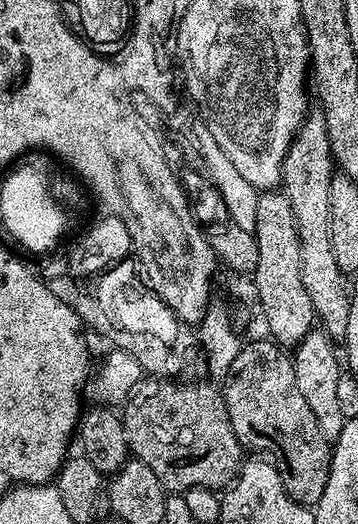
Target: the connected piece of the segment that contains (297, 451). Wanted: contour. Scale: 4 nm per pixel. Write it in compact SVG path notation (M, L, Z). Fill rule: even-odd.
M264 339L253 340L250 344L249 341L242 343L239 354L235 362L231 362L231 370L224 381L223 395L227 414L231 418L231 430L235 430L235 438L242 449L254 448L257 451L254 453L268 458L277 467L278 474L283 478L285 493L291 499L306 506L315 506L319 498L323 498L323 490L327 486L331 441L323 438L323 430L319 430L319 422L315 422L315 414L311 414L303 394L299 394L290 353L272 339Z

